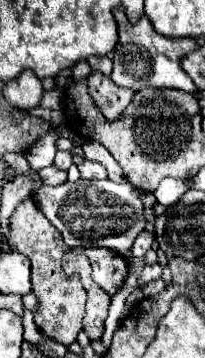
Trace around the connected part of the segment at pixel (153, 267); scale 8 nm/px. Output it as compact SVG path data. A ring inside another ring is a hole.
M159 262L147 264L147 266L145 266L145 272L141 274L141 284L149 282L149 280L157 280L157 278L161 278L161 264L159 264Z

